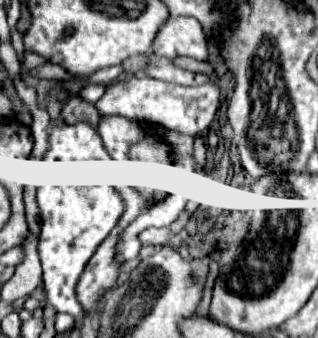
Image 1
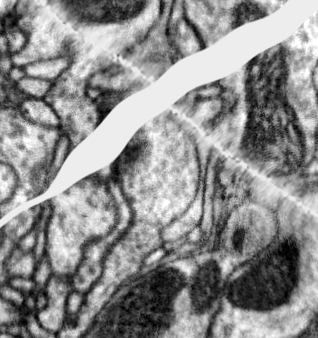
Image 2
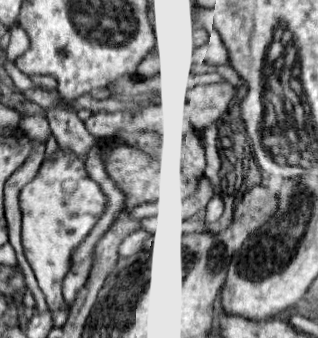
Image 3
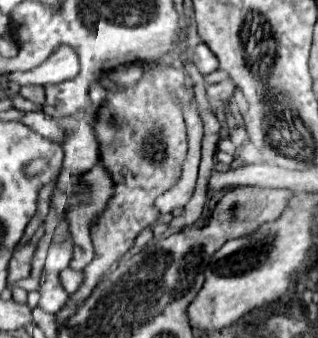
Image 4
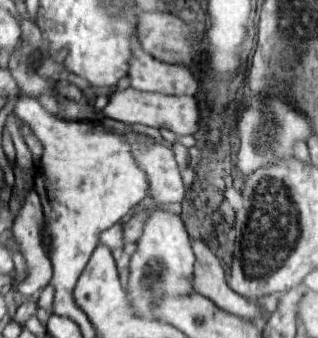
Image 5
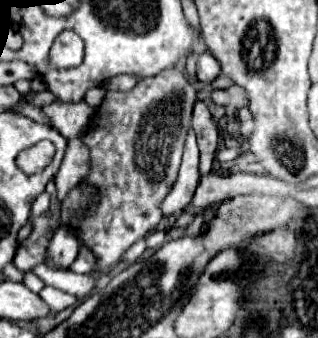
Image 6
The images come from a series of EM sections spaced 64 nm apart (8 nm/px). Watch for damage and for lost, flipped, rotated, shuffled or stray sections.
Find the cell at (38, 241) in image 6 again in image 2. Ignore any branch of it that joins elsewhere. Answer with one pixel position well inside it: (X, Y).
(20, 263)

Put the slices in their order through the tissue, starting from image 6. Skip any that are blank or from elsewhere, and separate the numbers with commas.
6, 4, 2, 3, 1, 5

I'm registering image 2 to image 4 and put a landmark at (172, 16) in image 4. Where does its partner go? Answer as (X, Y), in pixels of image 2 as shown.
(162, 1)

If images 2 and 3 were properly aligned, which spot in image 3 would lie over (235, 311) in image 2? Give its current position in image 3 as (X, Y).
(235, 285)

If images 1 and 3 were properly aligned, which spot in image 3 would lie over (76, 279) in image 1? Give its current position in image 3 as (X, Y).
(66, 281)

